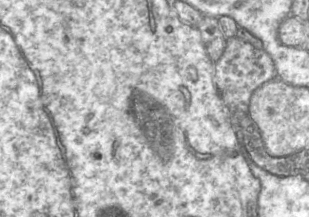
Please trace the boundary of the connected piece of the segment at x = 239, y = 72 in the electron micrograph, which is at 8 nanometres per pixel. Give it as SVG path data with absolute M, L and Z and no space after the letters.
M236 37L227 38L225 50L214 63L214 83L231 117L231 124L239 126L239 121L249 115L252 93L264 83L277 78L274 62L263 49L256 49L248 42Z

